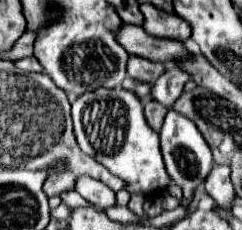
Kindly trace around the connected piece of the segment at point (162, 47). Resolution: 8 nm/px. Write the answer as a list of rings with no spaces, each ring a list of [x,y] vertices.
[[[122,24],[116,30],[116,40],[128,54],[142,56],[154,62],[158,60],[168,64],[168,58],[180,58],[180,56],[184,58],[184,54],[188,52],[182,42],[152,38],[142,26],[132,26],[132,24]]]

